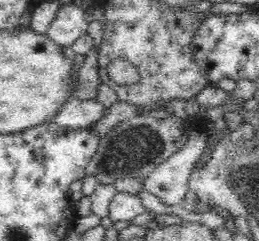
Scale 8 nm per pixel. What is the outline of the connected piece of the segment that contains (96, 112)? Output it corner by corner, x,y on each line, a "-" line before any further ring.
73,98
54,120
68,128
91,129
109,112
102,102
96,100
79,100

